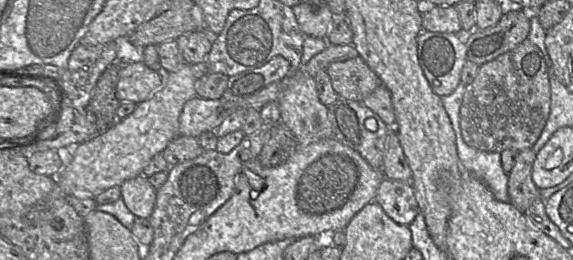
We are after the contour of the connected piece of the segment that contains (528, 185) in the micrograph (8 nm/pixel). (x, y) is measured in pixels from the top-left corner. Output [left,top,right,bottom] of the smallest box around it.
[508,149,541,212]

